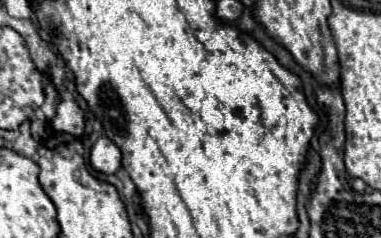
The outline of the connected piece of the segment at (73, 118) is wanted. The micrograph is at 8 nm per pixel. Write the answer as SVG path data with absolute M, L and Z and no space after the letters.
M62 100L56 106L56 116L50 120L50 126L56 132L66 132L78 138L84 132L84 112L74 100Z

